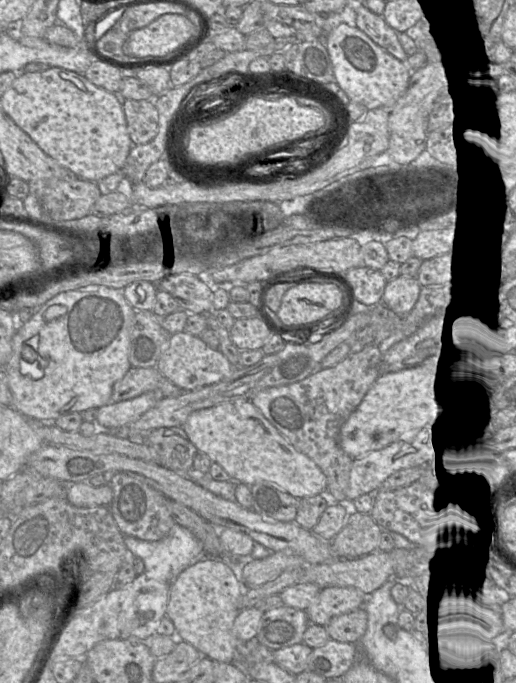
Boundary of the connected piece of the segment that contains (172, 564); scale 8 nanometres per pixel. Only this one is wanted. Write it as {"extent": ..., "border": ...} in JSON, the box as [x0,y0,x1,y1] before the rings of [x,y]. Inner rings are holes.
{"extent":[125,522,203,586],"border":[[[176,522],[169,533],[158,541],[125,535],[125,545],[131,555],[143,560],[146,577],[169,586],[203,551],[202,543],[194,534]]]}

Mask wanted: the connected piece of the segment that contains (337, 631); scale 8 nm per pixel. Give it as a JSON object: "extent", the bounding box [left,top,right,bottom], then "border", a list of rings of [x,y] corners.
{"extent":[323,609,367,643],"border":[[[363,609],[344,614],[323,625],[330,639],[344,643],[359,643],[367,629],[367,613]]]}

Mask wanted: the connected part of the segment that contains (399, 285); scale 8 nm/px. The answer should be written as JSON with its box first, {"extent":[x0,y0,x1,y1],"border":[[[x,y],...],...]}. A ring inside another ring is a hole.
{"extent":[381,275,420,316],"border":[[[400,275],[386,284],[381,303],[398,316],[406,316],[414,308],[420,291],[417,278]]]}

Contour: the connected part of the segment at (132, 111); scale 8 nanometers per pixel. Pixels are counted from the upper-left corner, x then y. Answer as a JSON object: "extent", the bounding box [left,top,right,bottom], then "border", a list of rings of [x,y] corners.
{"extent":[123,99,159,145],"border":[[[154,99],[123,100],[128,133],[133,145],[152,141],[159,132],[159,114]]]}

